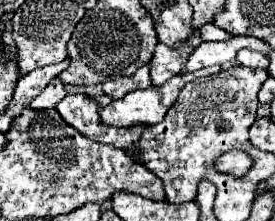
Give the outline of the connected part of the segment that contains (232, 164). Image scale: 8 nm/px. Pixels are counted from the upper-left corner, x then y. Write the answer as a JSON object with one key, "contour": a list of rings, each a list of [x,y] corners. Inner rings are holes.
{"contour":[[[229,151],[217,159],[217,169],[223,173],[231,173],[235,177],[245,175],[249,167],[251,167],[251,159],[243,151]]]}

